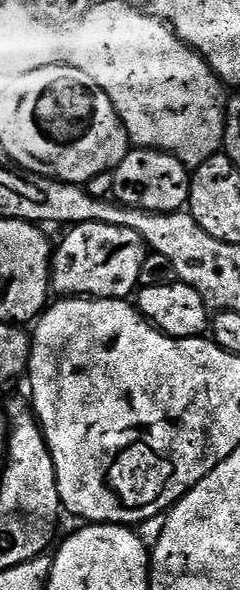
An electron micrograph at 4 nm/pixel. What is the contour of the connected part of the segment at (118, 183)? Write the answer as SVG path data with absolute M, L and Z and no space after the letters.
M136 147L111 172L111 198L122 207L133 207L159 215L184 211L192 188L192 171L181 159L152 147Z

